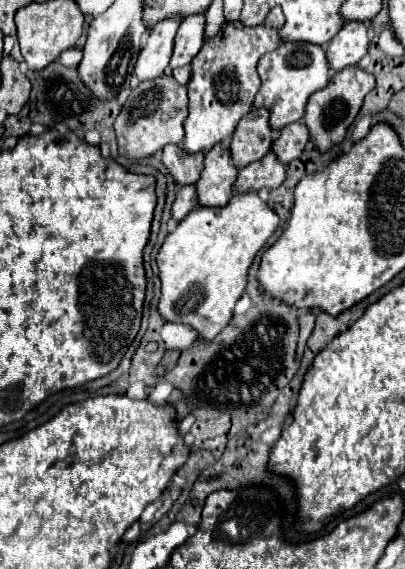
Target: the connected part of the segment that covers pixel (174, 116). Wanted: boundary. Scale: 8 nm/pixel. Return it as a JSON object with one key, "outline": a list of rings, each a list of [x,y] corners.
{"outline":[[[162,75],[152,81],[144,81],[132,89],[120,115],[114,121],[118,153],[128,159],[144,159],[160,151],[164,145],[182,145],[184,119],[188,117],[188,95],[186,87],[174,77]]]}

